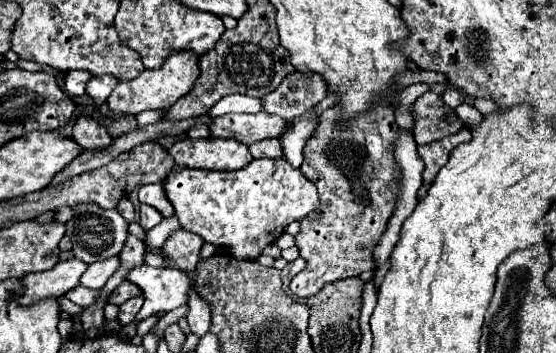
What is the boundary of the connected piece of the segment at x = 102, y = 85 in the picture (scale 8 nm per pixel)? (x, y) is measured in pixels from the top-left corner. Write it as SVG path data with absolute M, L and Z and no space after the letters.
M103 75L103 77L93 77L89 83L87 83L87 89L85 89L85 95L89 95L93 99L93 105L91 105L91 113L97 111L105 101L107 97L111 95L111 91L115 89L119 81L111 75Z

